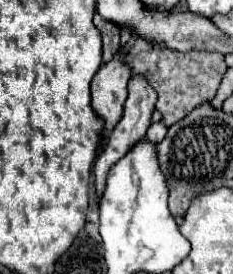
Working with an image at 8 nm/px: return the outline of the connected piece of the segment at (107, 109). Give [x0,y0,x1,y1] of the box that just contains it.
[92,53,130,133]

